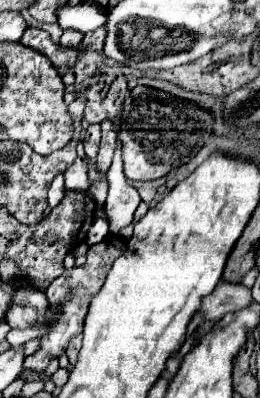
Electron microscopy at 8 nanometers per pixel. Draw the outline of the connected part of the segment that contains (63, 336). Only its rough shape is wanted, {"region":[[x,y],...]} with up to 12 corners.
{"region":[[124,238],[90,246],[86,262],[46,288],[62,304],[24,368],[46,370],[82,334],[90,300],[100,292]]}

